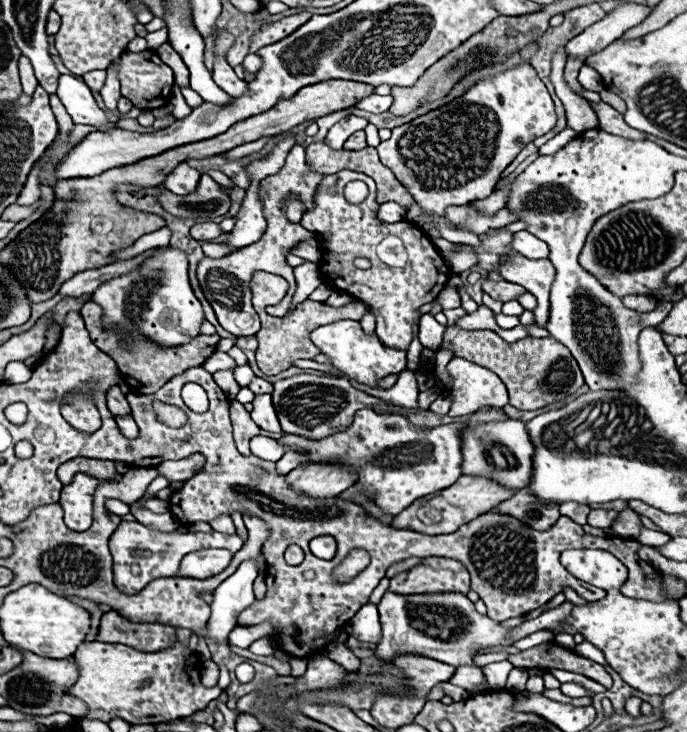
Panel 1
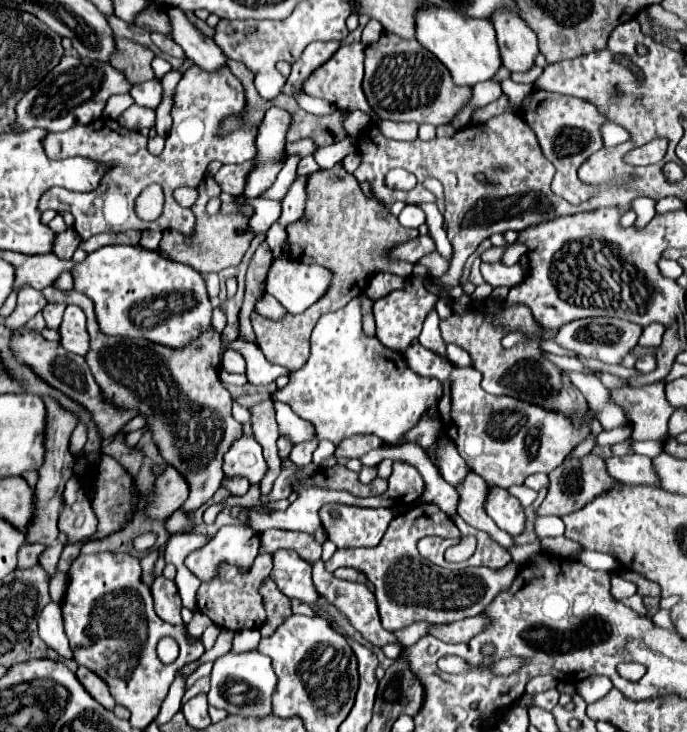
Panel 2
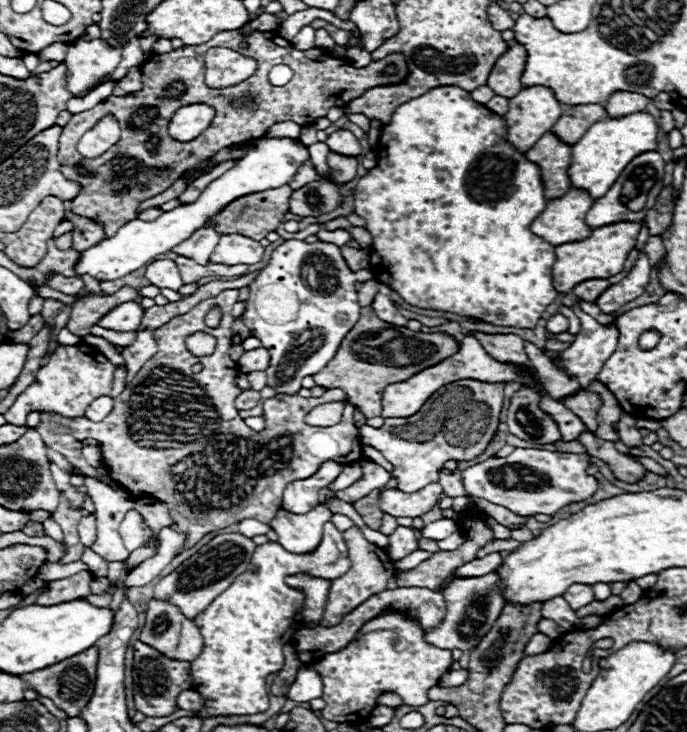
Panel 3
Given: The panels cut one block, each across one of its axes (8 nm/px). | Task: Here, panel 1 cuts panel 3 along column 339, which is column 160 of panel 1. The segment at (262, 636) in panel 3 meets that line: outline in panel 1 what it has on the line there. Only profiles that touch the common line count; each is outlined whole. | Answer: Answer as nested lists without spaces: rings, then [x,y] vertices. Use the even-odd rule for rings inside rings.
[[[122,520],[120,526],[114,530],[114,534],[108,540],[110,554],[112,554],[112,568],[114,568],[114,586],[124,594],[138,594],[148,582],[156,578],[168,578],[174,576],[180,564],[180,558],[192,550],[204,550],[204,548],[224,548],[236,554],[244,542],[240,536],[226,536],[220,532],[160,532],[144,526],[138,520]]]

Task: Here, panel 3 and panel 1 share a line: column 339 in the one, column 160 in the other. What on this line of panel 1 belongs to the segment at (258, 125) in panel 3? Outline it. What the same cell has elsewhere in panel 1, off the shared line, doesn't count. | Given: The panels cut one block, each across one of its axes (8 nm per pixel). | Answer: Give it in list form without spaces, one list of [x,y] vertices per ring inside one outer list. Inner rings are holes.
[[[124,52],[118,62],[122,96],[130,98],[136,108],[166,106],[172,90],[172,70],[156,52]]]

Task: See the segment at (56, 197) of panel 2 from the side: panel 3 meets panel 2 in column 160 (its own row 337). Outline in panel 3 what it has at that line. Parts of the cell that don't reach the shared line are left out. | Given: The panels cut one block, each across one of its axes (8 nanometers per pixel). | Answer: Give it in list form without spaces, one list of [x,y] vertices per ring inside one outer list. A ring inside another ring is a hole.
[[[222,290],[218,296],[202,300],[190,312],[176,316],[164,326],[156,328],[154,340],[158,344],[158,352],[140,368],[140,372],[136,374],[136,380],[132,380],[132,384],[114,400],[112,412],[102,422],[90,422],[84,416],[72,420],[72,434],[78,440],[94,438],[100,442],[104,466],[114,480],[126,482],[126,486],[130,488],[130,494],[134,496],[140,496],[146,492],[168,504],[172,518],[176,520],[174,530],[188,534],[188,540],[182,550],[192,548],[208,532],[220,530],[244,518],[256,518],[264,524],[272,522],[272,518],[282,508],[282,492],[290,482],[310,478],[312,474],[318,472],[318,468],[326,460],[352,464],[354,460],[362,458],[358,428],[352,420],[354,406],[346,404],[344,418],[338,426],[312,428],[304,422],[304,416],[314,406],[336,402],[340,398],[344,402],[346,394],[340,388],[328,388],[322,398],[302,398],[300,394],[292,394],[292,396],[276,394],[274,398],[264,400],[266,428],[262,432],[254,432],[244,424],[244,420],[238,416],[238,410],[234,408],[234,398],[242,392],[234,382],[234,378],[238,376],[238,366],[228,356],[228,350],[232,346],[232,322],[234,322],[232,306],[236,300],[238,300],[238,290]],[[212,306],[220,306],[224,312],[222,324],[216,330],[204,324],[204,316]],[[194,332],[206,332],[218,340],[214,354],[194,356],[186,348],[186,336]]]

